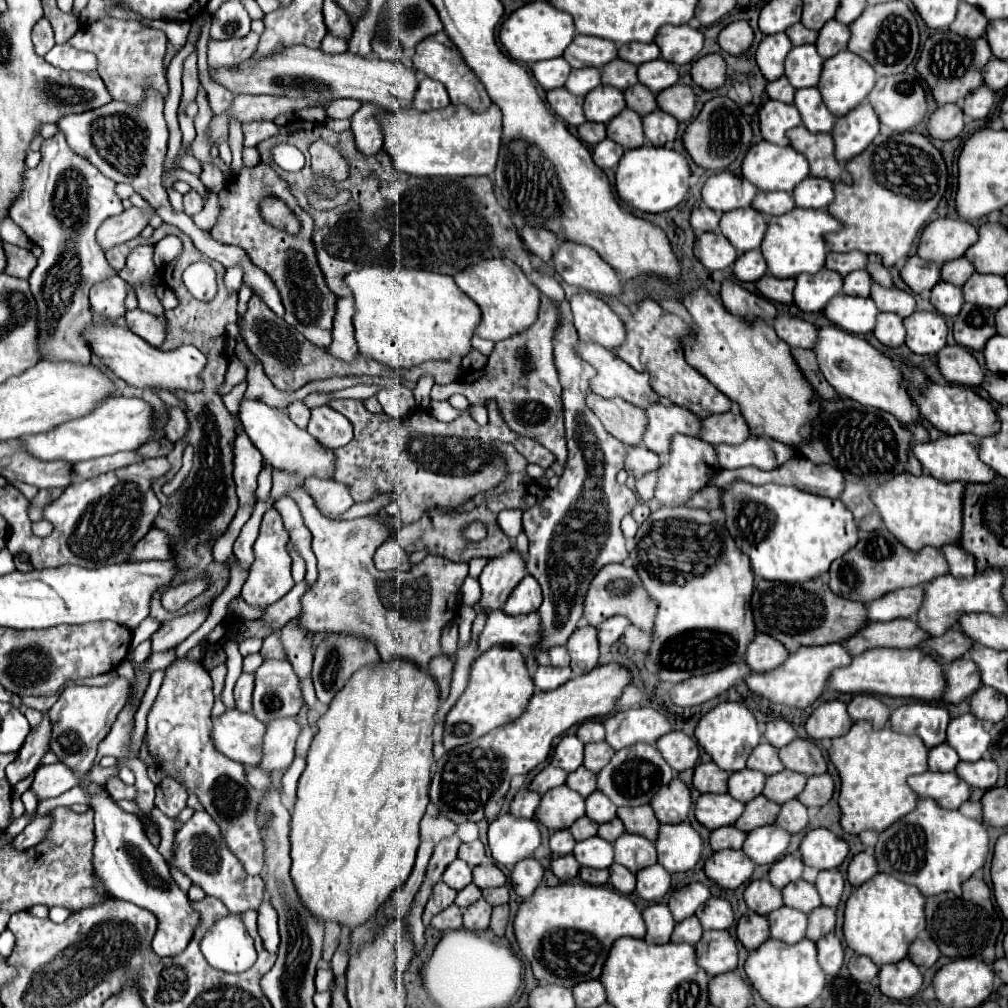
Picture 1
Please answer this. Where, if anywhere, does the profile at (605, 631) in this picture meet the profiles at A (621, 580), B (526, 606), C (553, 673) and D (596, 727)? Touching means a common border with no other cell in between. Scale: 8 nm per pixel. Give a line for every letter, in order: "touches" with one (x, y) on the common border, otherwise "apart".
A: touches (615, 616)
B: apart
C: apart
D: apart

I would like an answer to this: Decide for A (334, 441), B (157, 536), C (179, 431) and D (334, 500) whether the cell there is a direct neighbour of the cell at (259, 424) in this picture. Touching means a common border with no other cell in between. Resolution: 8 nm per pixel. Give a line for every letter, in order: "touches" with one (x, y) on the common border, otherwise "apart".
A: touches (318, 441)
B: apart
C: apart
D: touches (318, 478)

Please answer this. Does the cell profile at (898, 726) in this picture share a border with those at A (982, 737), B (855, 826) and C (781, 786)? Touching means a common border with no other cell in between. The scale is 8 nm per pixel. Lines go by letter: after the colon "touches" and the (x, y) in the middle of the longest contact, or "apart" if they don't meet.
A: touches (947, 728)
B: touches (909, 734)
C: apart

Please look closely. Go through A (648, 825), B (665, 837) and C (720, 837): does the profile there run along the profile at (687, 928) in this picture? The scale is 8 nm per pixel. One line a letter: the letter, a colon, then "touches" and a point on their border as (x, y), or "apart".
A: apart
B: apart
C: apart

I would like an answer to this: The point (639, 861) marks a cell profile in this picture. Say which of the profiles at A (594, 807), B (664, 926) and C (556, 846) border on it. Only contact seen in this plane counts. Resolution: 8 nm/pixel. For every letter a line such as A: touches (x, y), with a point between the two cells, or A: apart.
A: apart
B: apart
C: apart

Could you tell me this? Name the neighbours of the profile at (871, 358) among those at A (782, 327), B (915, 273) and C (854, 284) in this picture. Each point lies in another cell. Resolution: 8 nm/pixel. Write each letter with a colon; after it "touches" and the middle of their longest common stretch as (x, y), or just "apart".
A: touches (817, 339)
B: apart
C: apart

